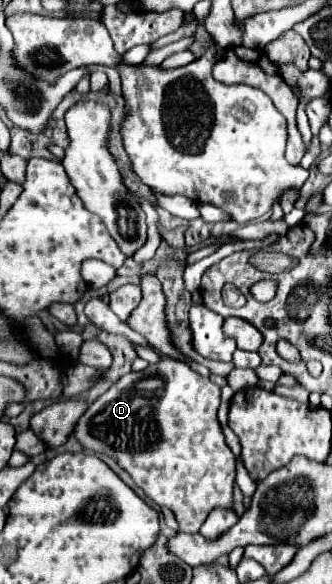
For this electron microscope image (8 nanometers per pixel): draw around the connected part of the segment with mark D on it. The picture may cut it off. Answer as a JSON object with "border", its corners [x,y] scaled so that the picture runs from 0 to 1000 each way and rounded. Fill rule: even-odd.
{"border":[[[488,611],[476,622],[446,625],[446,628],[440,628],[434,635],[422,635],[422,639],[398,639],[398,635],[392,635],[386,642],[373,642],[367,649],[355,649],[313,676],[301,676],[301,680],[265,697],[265,704],[241,714],[241,721],[229,724],[229,731],[223,731],[223,748],[235,752],[235,759],[241,759],[247,765],[259,765],[259,769],[271,769],[271,772],[283,772],[283,776],[313,776],[313,779],[325,779],[325,783],[343,783],[343,786],[355,789],[355,796],[404,820],[404,827],[410,827],[464,861],[476,861],[482,868],[506,868],[506,872],[524,878],[524,885],[530,885],[530,892],[536,892],[536,906],[542,906],[548,913],[596,913],[596,906],[608,902],[608,896],[620,892],[627,878],[633,878],[645,868],[699,868],[699,834],[705,834],[705,817],[711,817],[705,793],[711,793],[711,789],[705,789],[705,779],[699,779],[693,765],[687,765],[681,755],[675,755],[675,741],[669,741],[669,731],[663,731],[657,714],[651,714],[657,697],[663,697],[663,663],[657,663],[651,656],[639,656],[633,649],[596,642],[590,635],[578,635],[578,632],[572,632],[560,622],[548,622],[548,618]],[[452,728],[464,728],[464,735],[482,738],[482,752],[476,752],[476,755],[452,755],[452,752],[446,752],[446,731],[452,731]]]}

